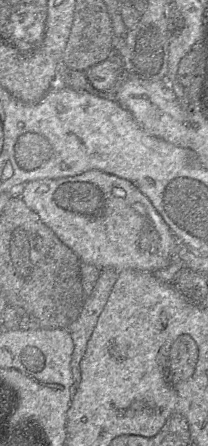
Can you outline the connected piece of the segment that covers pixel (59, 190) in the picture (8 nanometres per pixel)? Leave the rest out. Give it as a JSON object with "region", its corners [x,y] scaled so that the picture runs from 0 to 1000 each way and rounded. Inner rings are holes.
{"region":[[[471,381],[279,401],[188,401],[77,424],[115,455],[163,473],[279,536],[399,590],[486,605],[668,605],[740,610],[808,599],[841,583],[856,538],[716,446],[630,408]]]}

